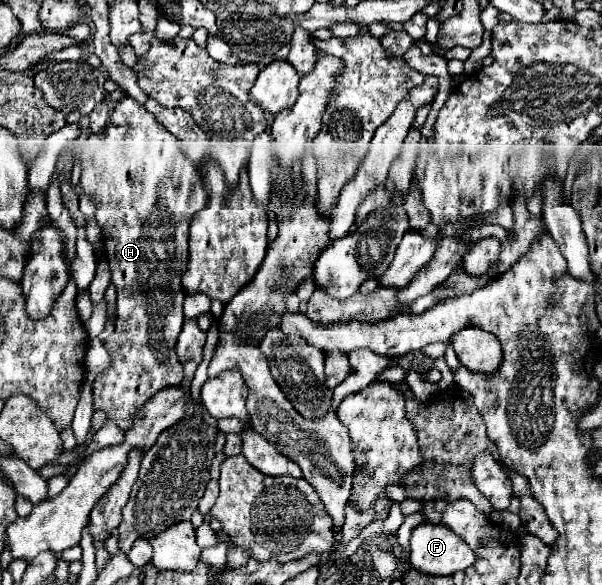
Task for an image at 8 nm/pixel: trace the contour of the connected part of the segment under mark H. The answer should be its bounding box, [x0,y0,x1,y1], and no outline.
[80,96,208,430]

